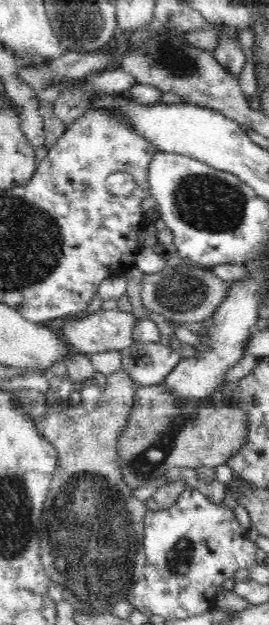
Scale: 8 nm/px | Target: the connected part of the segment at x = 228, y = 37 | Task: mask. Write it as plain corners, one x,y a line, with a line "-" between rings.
226,24
216,25
216,28
220,29
220,33
217,36
218,48
214,50
213,56
224,69
237,78
246,64
246,56
238,39
241,30

